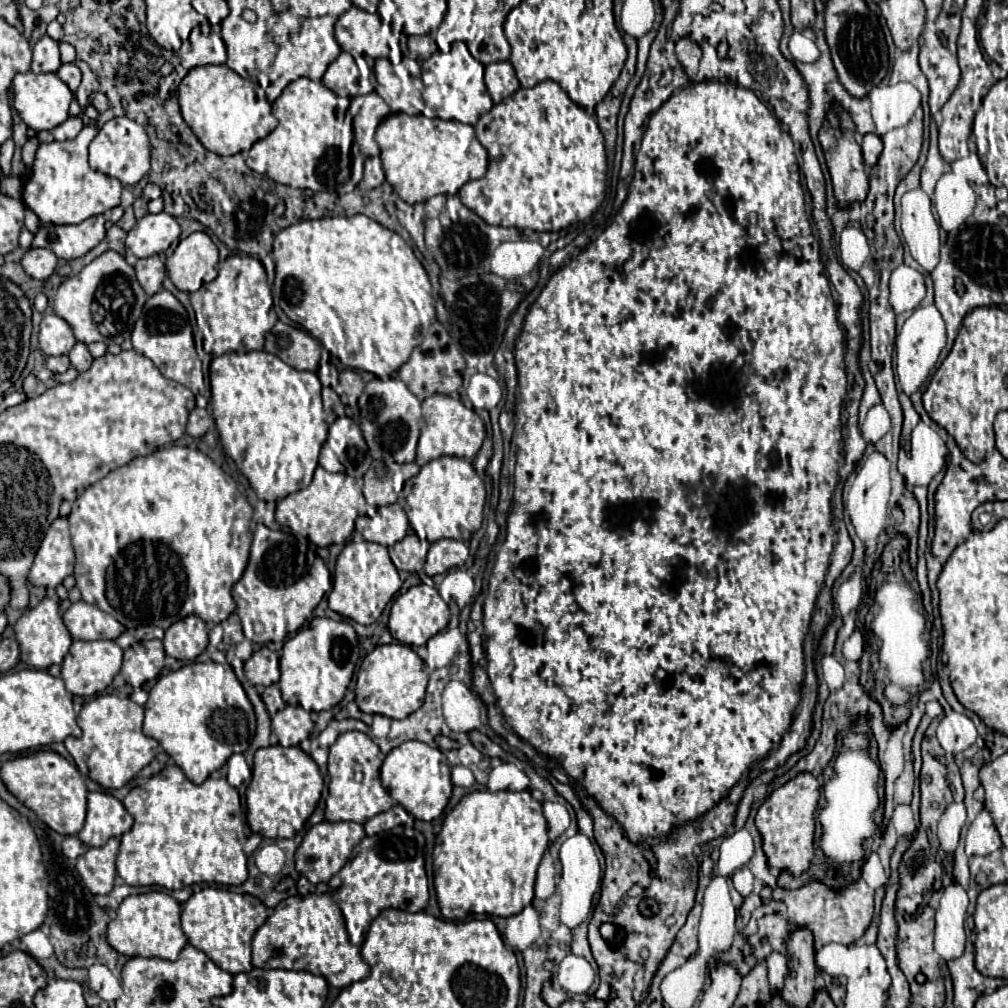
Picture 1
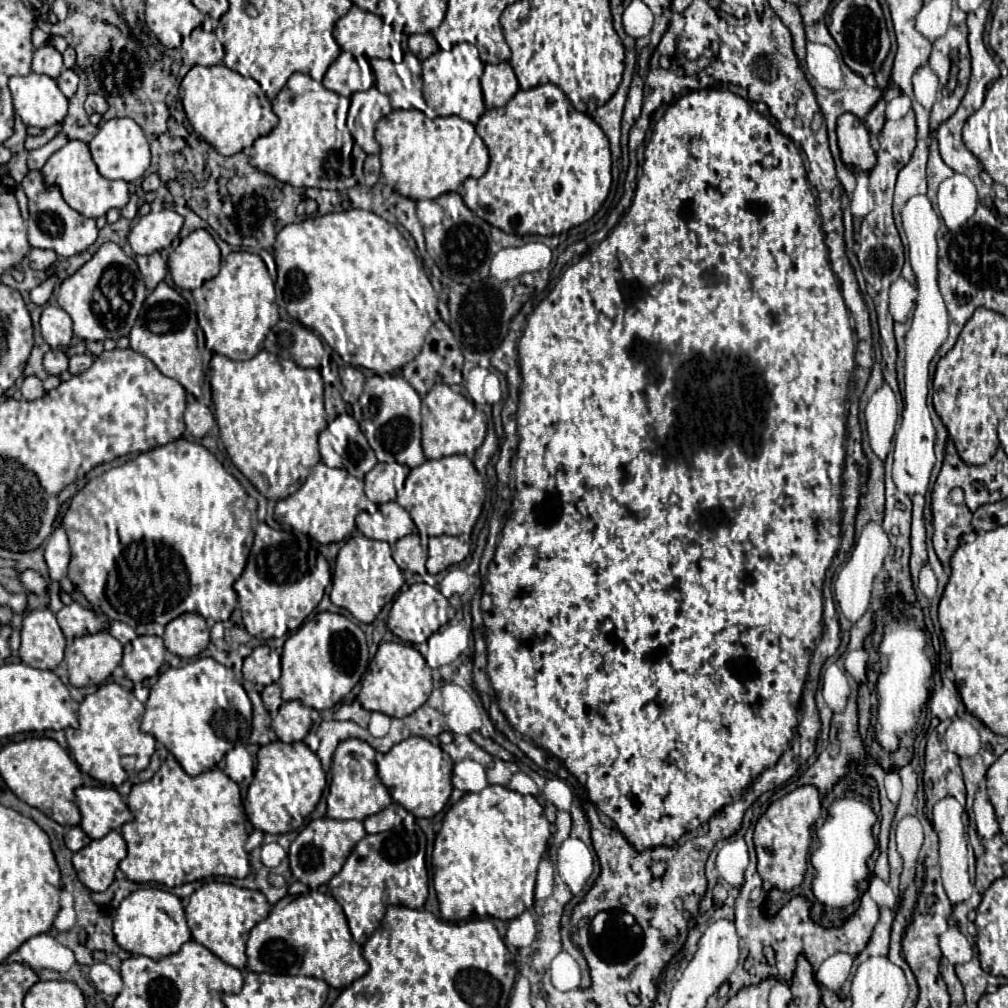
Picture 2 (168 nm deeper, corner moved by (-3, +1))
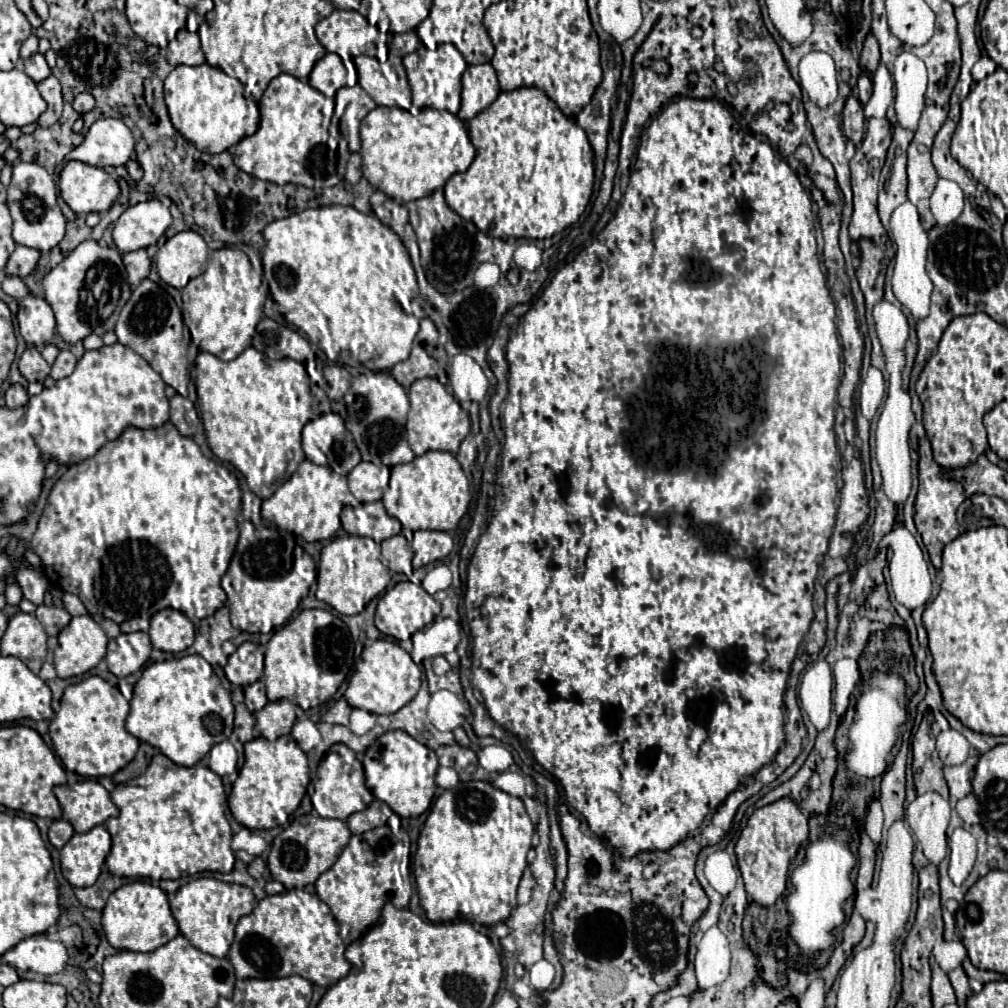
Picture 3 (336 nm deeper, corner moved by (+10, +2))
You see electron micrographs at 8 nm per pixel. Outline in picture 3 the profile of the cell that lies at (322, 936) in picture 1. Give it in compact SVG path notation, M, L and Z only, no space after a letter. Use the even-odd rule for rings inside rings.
M288 890L266 896L252 914L240 918L228 960L236 970L236 978L284 978L298 974L318 986L332 986L352 968L344 958L344 950L346 946L340 940L330 908L316 894Z

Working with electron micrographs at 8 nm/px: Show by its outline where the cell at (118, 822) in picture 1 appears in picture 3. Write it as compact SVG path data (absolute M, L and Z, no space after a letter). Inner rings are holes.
M96 779L76 782L74 786L56 786L54 794L62 806L64 818L68 818L78 834L118 816L118 808L112 804L110 794Z

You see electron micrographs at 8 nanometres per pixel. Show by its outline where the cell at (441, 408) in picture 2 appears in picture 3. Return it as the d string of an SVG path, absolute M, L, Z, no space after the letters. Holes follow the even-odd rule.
M422 378L416 380L408 388L408 400L410 400L410 412L406 422L408 442L416 456L422 456L430 450L446 450L456 454L460 448L460 442L466 438L471 430L471 423L458 400L446 392L446 388L436 378Z

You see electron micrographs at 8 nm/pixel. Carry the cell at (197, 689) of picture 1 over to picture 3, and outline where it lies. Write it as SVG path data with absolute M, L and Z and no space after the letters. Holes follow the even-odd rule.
M202 656L154 662L144 668L134 686L126 730L168 756L174 764L198 764L214 744L226 740L234 728L234 704L230 692L220 686L212 666Z

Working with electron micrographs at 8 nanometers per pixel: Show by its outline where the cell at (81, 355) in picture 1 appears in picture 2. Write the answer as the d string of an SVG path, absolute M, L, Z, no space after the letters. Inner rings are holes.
M75 355L69 359L69 373L79 375L79 373L87 371L91 365L93 365L93 359L89 355Z

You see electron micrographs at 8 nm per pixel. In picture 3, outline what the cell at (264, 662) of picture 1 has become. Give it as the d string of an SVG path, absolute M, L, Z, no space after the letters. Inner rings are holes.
M254 642L240 644L238 650L228 658L228 664L224 668L226 678L234 686L248 686L260 680L262 670L264 670L264 650Z

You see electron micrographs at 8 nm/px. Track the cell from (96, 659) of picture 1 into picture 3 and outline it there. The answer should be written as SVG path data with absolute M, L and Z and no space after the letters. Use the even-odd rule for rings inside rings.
M76 616L60 632L54 650L54 668L58 678L86 674L106 656L108 638L90 616Z

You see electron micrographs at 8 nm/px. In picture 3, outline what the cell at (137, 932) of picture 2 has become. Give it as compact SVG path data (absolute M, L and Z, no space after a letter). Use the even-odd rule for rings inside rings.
M132 882L112 892L102 910L102 928L110 946L132 952L152 952L180 934L168 906L166 892L146 882Z

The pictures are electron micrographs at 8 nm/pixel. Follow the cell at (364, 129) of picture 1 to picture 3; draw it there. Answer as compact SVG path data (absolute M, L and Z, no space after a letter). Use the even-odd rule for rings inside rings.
M343 87L335 96L334 116L339 117L339 128L342 136L348 140L350 152L360 152L360 122L362 118L376 108L376 102L360 88Z

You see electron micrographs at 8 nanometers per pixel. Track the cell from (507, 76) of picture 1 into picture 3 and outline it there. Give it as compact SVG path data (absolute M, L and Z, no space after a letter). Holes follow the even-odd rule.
M492 64L468 66L462 76L462 108L458 112L460 120L472 120L478 112L488 108L500 94L500 84Z

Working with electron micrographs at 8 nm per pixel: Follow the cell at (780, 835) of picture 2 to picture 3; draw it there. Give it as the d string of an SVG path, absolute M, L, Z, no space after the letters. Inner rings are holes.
M780 798L768 806L754 810L736 842L738 866L744 878L746 892L754 902L770 906L780 894L784 894L790 860L796 856L800 844L806 840L808 814L792 798Z

